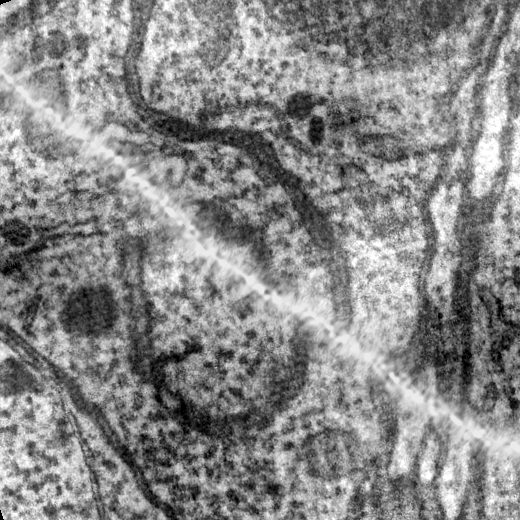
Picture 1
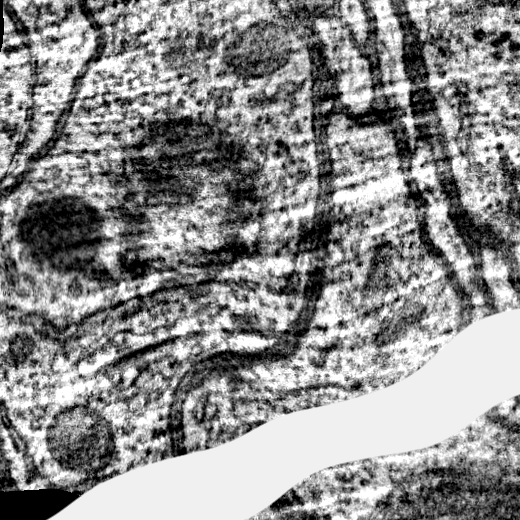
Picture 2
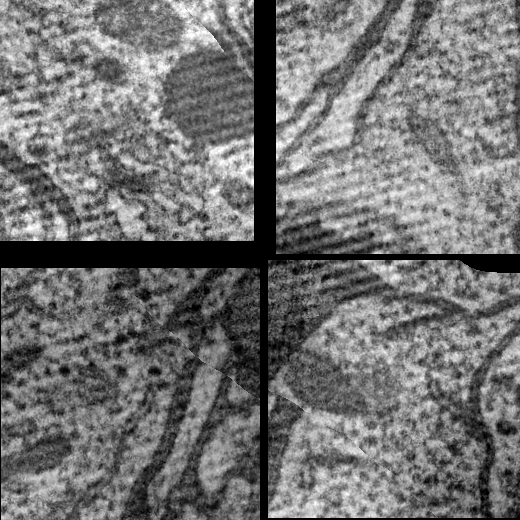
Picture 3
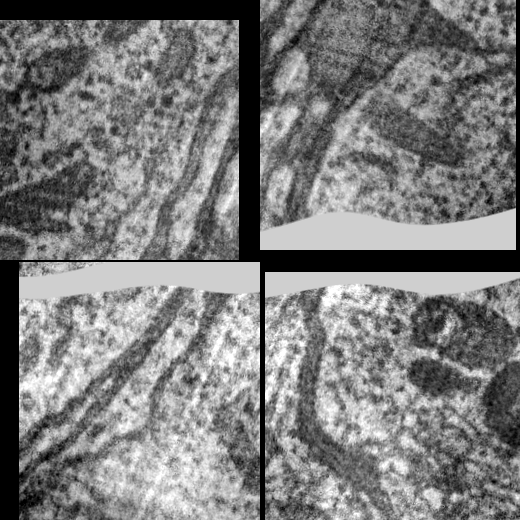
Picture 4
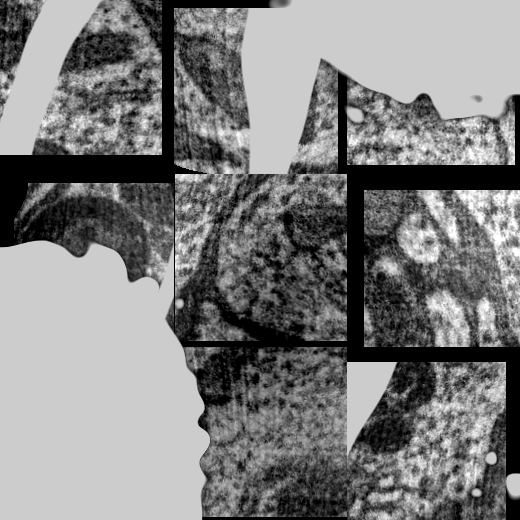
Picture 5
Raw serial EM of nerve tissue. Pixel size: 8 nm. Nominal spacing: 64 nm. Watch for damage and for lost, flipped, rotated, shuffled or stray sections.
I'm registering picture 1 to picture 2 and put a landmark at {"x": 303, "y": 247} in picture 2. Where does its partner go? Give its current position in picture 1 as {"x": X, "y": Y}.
{"x": 298, "y": 242}

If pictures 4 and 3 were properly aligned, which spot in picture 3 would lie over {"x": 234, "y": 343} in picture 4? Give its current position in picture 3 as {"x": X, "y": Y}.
{"x": 440, "y": 66}

